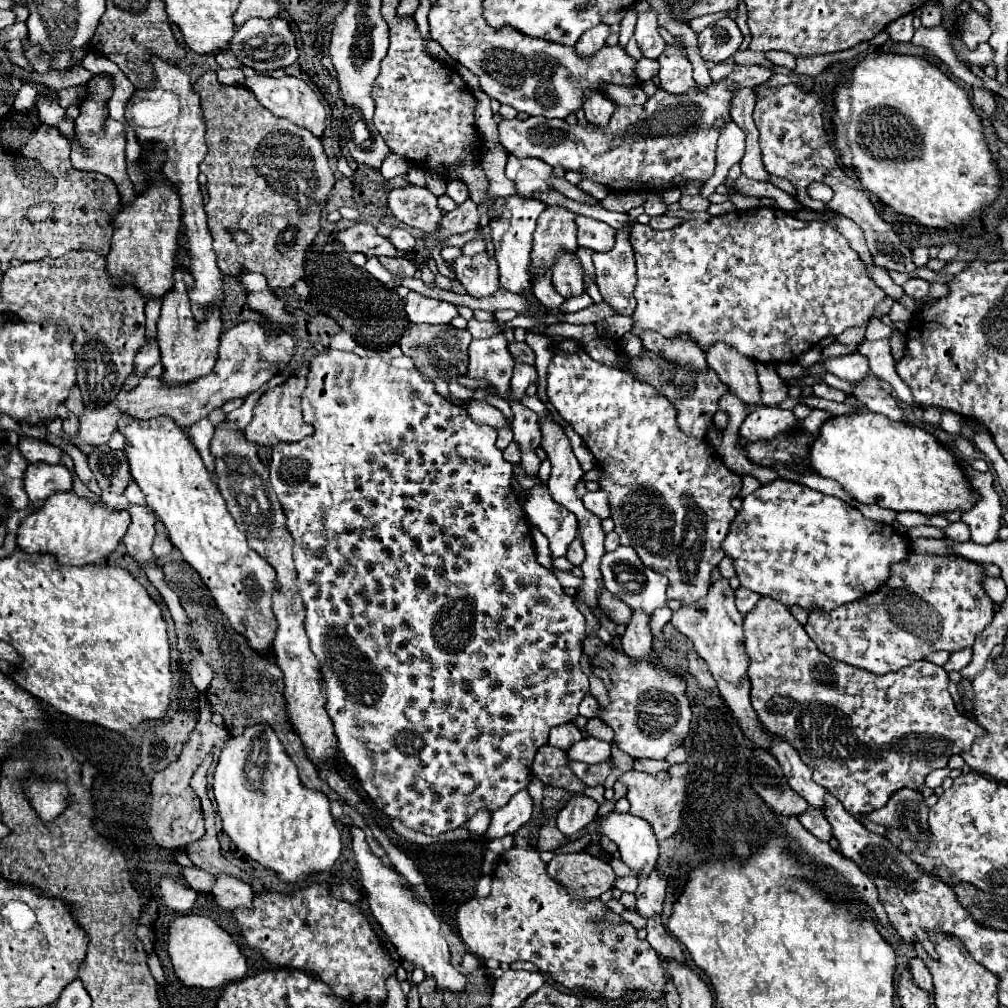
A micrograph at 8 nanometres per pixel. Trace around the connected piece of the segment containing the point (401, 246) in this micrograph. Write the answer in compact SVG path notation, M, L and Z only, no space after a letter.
M391 228L389 232L389 242L397 248L397 250L403 250L403 252L411 252L415 248L415 238L411 236L409 230L405 228Z

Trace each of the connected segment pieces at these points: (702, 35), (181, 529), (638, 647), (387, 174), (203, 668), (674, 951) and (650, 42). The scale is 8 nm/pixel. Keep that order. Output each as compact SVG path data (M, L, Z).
M729 16L717 20L715 24L703 28L699 32L699 50L705 60L721 62L727 60L735 50L739 50L743 42L743 34L737 22Z
M127 412L119 416L119 432L127 438L125 452L131 476L147 496L147 504L165 524L171 542L205 578L215 604L229 618L231 626L247 638L253 650L265 654L277 632L277 620L271 610L271 594L277 588L275 570L249 548L247 536L235 526L213 482L213 474L203 464L199 452L195 452L189 434L169 416L135 420Z
M633 610L633 618L623 634L623 652L635 660L647 660L653 654L651 640L653 636L649 632L649 616L645 612Z
M389 152L387 160L383 160L383 164L381 164L383 178L389 180L389 178L395 178L395 176L405 174L405 172L407 172L407 160L395 152Z
M197 653L195 658L193 658L193 662L191 662L189 666L191 666L191 670L189 670L191 680L193 680L193 684L195 684L198 692L207 692L207 688L211 682L211 668L205 664L202 655Z
M651 916L651 920L647 920L647 942L651 944L651 948L661 956L661 958L675 958L685 962L681 946L677 944L677 940L665 930L665 926L661 924L661 916Z
M655 10L637 14L637 28L635 28L633 38L639 42L639 48L641 48L645 58L659 58L659 54L665 48L665 40L657 32L657 14L655 14Z

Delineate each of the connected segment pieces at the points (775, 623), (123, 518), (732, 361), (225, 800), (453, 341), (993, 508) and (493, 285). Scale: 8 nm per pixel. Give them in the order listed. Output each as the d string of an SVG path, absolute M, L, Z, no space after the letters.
M771 596L759 598L755 608L745 616L743 632L749 656L751 704L757 718L763 728L783 736L799 752L801 760L813 770L813 780L837 796L853 816L885 806L889 796L899 788L923 790L929 772L945 768L951 754L971 750L971 744L979 736L985 736L985 728L957 712L947 690L949 678L943 666L921 660L899 672L873 674L839 664L823 656L807 636L803 624L795 620L787 606Z
M55 492L43 506L27 514L19 524L17 546L25 552L49 552L61 564L85 566L101 562L109 556L131 524L131 516L123 510L109 508L105 502L91 502L75 492Z
M727 344L711 346L705 352L705 356L709 368L713 368L719 374L721 382L727 384L731 394L741 398L751 408L763 406L761 386L757 382L757 368L751 358L741 356Z
M267 722L247 726L241 736L229 738L225 744L213 778L215 802L223 818L223 830L235 846L261 866L279 874L283 882L297 882L313 872L329 870L341 854L341 834L329 810L329 800L323 792L309 790L301 784L295 764L289 760L281 740Z
M411 324L407 328L407 332L401 336L399 346L403 350L405 356L411 356L417 364L417 370L431 382L435 382L437 378L441 380L451 380L457 374L465 374L467 372L467 348L471 344L471 334L467 330L459 330L451 324Z
M959 460L963 474L969 480L971 490L979 496L971 510L965 510L961 520L971 528L971 540L977 544L991 544L997 540L997 530L1001 528L1003 506L993 488L991 472L977 472L965 460Z
M487 252L477 256L459 256L453 262L453 272L473 298L493 296L499 290L497 262L495 258L489 258Z

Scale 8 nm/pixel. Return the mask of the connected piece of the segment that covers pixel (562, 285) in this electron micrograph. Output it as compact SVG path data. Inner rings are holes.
M561 254L553 266L553 286L567 300L583 294L583 272L575 256Z

